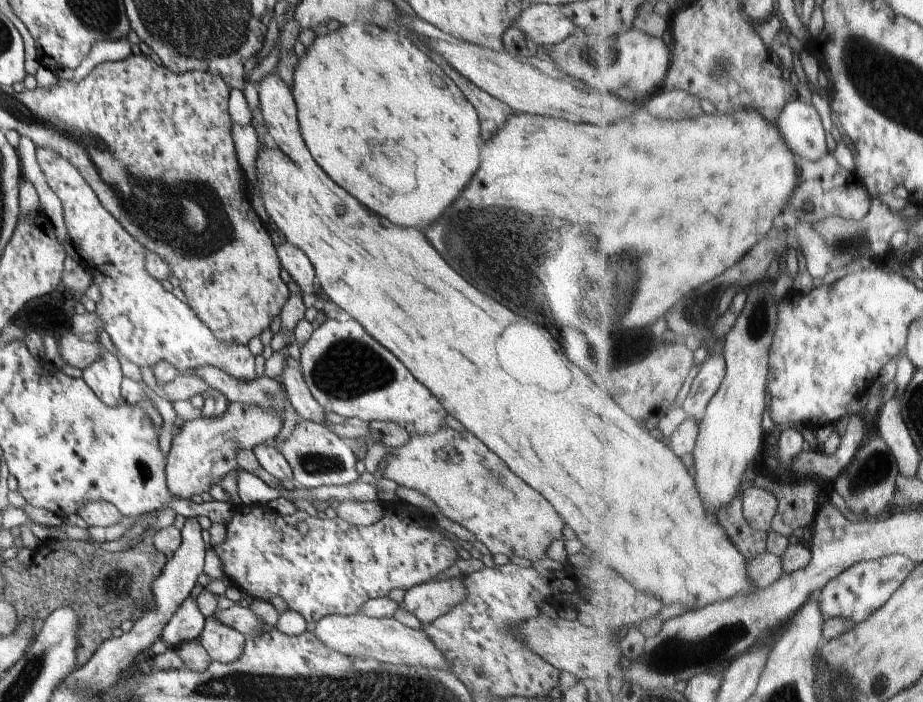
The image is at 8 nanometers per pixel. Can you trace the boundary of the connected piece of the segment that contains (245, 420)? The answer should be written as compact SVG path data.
M232 403L222 415L201 417L185 422L176 430L168 454L165 474L170 491L180 499L201 495L214 483L220 484L223 477L239 468L237 452L253 449L257 445L274 440L283 429L283 418L263 407L249 403Z

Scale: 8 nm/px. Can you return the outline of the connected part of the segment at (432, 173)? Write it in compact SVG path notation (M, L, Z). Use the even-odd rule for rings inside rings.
M356 20L354 23L342 25L336 32L316 36L314 44L306 48L304 57L298 62L291 92L297 107L299 128L304 142L312 158L326 175L338 186L342 186L346 192L350 192L366 208L388 218L390 222L404 228L426 230L428 226L432 226L434 220L438 220L438 216L446 210L446 206L450 206L450 202L454 202L464 192L464 186L468 186L470 178L478 170L481 158L480 144L482 144L481 121L475 107L464 97L452 78L449 78L446 72L414 42L401 37L400 40L402 42L396 42L396 38L388 30L375 26L369 20Z

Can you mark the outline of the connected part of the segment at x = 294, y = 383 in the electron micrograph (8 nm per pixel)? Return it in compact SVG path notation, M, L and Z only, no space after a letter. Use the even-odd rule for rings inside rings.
M287 353L286 357L287 366L283 369L279 379L287 391L289 401L299 415L299 420L320 423L324 427L328 427L329 424L324 421L326 412L306 387L303 375L296 368L298 362L294 361Z

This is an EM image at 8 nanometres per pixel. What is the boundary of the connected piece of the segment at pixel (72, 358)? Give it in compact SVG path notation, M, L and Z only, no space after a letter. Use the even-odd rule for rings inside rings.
M64 334L60 338L60 356L70 366L84 370L99 360L101 348L96 341L81 340L76 334Z

